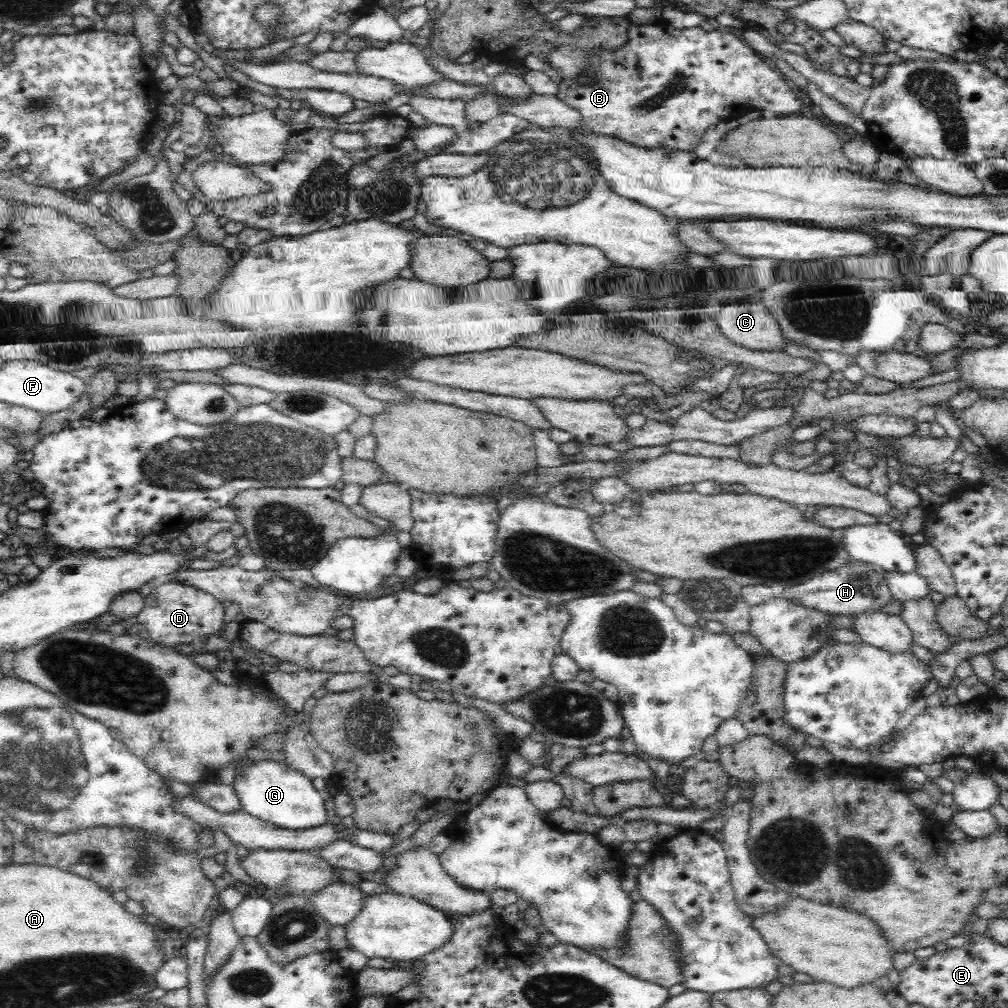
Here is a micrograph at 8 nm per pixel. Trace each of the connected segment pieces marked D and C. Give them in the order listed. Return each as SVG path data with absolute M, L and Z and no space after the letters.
M160 582L143 598L138 627L143 634L146 628L146 632L150 632L147 637L163 646L174 648L178 642L190 644L192 640L198 640L198 636L210 636L210 632L222 626L222 612L225 609L222 605L215 596L196 590L195 587L180 586L176 582Z
M751 300L750 302L724 302L716 304L711 308L711 313L719 331L730 342L736 344L736 346L760 352L780 351L783 348L783 344L788 341L783 337L778 323L769 313L769 310L755 300Z

